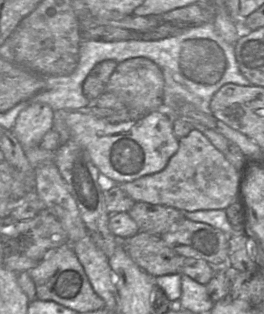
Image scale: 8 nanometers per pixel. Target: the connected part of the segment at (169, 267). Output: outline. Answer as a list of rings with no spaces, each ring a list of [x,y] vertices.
[[[139,231],[123,240],[122,245],[130,258],[153,278],[182,272],[186,258],[167,246],[161,235]]]

